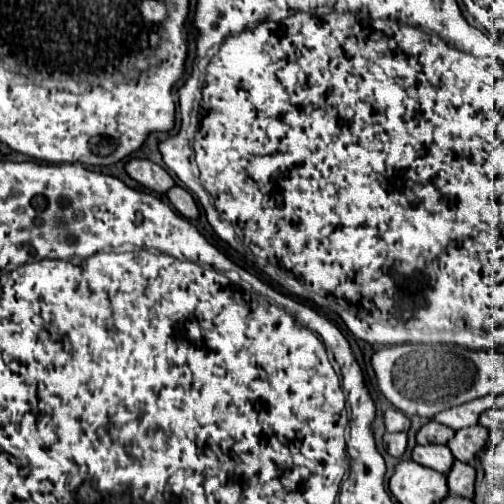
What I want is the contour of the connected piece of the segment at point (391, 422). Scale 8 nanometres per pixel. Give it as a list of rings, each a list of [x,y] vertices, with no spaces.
[[[387,409],[385,411],[385,427],[389,433],[395,433],[395,431],[409,431],[411,427],[411,421],[405,413],[401,413],[399,409]]]

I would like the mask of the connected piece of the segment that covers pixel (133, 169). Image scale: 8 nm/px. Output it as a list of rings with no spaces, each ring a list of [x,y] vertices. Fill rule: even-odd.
[[[131,159],[127,163],[127,173],[139,181],[143,187],[157,191],[157,193],[167,193],[171,187],[175,187],[173,177],[159,165],[147,161],[147,159]]]

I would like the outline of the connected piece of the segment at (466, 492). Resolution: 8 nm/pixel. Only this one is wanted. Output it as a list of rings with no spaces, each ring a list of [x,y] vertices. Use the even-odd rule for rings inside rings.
[[[455,461],[447,473],[447,485],[453,495],[473,499],[475,497],[475,469],[467,463]]]

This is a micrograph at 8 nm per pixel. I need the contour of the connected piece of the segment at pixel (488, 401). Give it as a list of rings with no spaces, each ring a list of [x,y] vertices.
[[[489,395],[489,397],[481,397],[479,401],[469,401],[465,405],[459,405],[459,407],[453,407],[453,409],[447,409],[445,413],[437,413],[437,419],[439,423],[459,431],[459,429],[465,429],[465,427],[473,427],[479,423],[479,417],[483,411],[495,407],[495,395]]]

